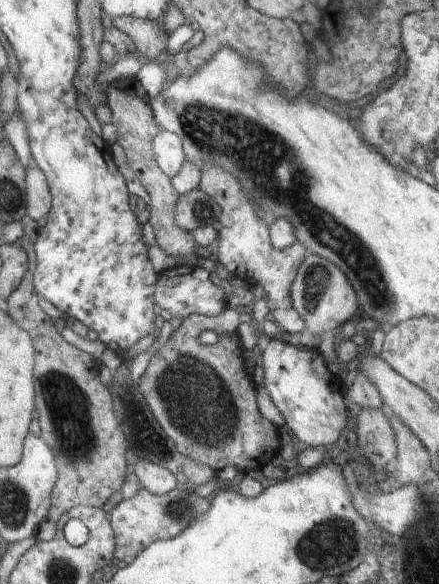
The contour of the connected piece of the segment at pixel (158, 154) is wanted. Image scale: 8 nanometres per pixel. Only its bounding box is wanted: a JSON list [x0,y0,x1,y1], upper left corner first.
[151,130,186,179]

